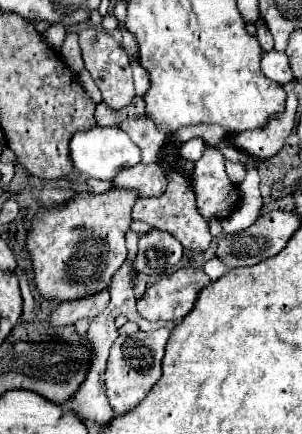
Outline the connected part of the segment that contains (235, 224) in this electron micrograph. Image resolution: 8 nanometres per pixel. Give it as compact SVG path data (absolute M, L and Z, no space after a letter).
M248 169L246 179L240 183L242 201L240 201L240 205L230 213L230 217L226 217L226 219L222 221L224 233L242 231L242 229L248 227L248 223L252 223L252 219L258 217L258 211L260 211L260 207L262 207L258 183L260 183L258 171L256 171L256 169Z

